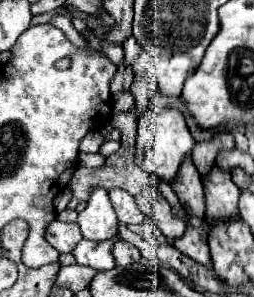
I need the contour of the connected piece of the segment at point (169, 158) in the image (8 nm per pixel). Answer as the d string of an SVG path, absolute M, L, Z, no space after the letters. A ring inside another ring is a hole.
M149 107L147 113L137 123L137 149L135 149L135 163L145 169L147 173L153 173L161 177L165 183L173 185L173 181L179 175L179 169L183 161L191 155L195 147L195 141L185 125L183 115L177 109L161 109L161 107Z

